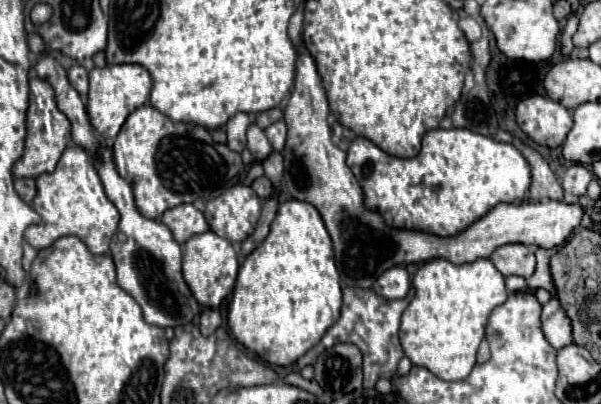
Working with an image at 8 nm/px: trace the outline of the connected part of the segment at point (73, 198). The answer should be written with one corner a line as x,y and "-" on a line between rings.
68,146
58,160
58,166
50,174
40,174
36,178
36,198
32,208
42,216
40,228
26,228
24,240
36,248
44,250
62,236
78,236
90,252
108,254
110,240
118,228
118,210
104,194
104,186
98,178
92,158
78,146

